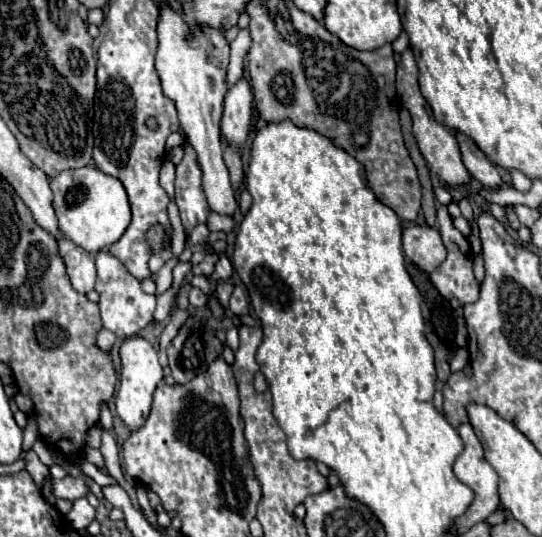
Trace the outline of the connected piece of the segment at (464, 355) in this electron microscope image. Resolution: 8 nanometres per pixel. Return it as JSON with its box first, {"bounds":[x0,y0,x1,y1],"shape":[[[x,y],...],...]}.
{"bounds":[450,348,469,373],"shape":[[[460,348],[457,351],[450,362],[451,373],[463,370],[469,361],[469,353],[465,349]]]}

